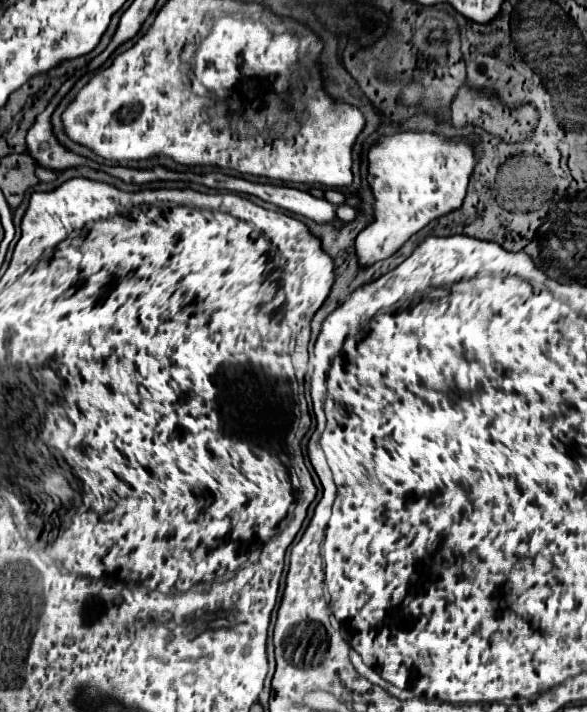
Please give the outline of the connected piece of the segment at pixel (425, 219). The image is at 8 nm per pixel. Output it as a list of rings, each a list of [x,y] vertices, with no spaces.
[[[401,132],[381,138],[371,146],[367,180],[375,194],[375,222],[357,236],[359,260],[363,260],[363,264],[385,260],[431,220],[459,208],[473,166],[475,154],[469,142],[449,142],[427,132]]]

